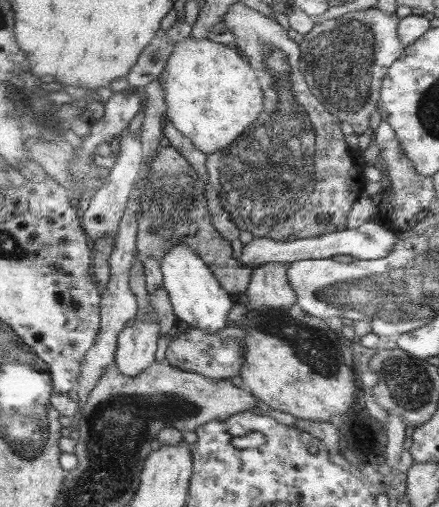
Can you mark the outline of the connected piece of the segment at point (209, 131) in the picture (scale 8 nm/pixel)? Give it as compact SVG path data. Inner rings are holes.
M187 37L173 45L165 66L159 76L165 92L164 119L206 155L231 145L263 111L263 90L257 86L253 69L231 46L225 48L205 37Z

